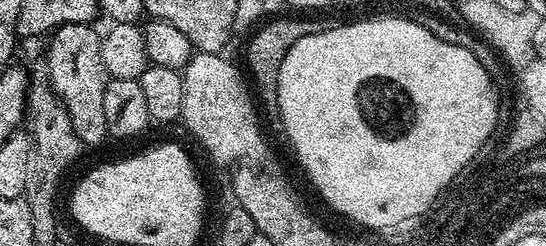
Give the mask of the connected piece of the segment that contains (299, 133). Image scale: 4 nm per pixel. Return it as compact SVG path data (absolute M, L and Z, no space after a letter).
M408 18L403 21L363 21L363 25L349 26L348 29L330 34L319 33L316 38L309 36L300 42L300 45L292 50L292 54L288 55L284 70L278 72L275 105L280 106L280 122L284 125L284 134L288 137L297 160L304 165L309 180L316 185L315 193L331 199L340 210L348 211L348 214L360 221L384 226L385 223L394 223L397 219L423 210L432 195L436 194L440 186L443 186L444 182L459 170L461 163L476 150L477 143L492 127L495 114L492 85L493 78L488 74L488 69L469 50L446 40L438 40L438 36L431 34L419 20Z

